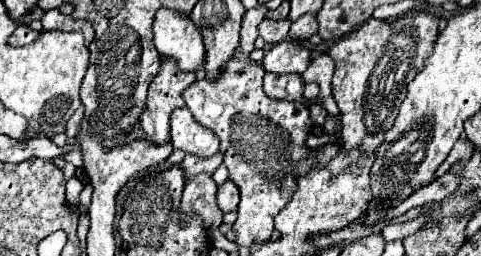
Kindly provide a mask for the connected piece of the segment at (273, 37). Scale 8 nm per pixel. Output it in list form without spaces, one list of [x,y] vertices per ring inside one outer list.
[[[263,19],[259,25],[259,37],[265,39],[267,45],[277,45],[281,43],[287,33],[289,33],[289,21],[273,21],[273,19]]]

